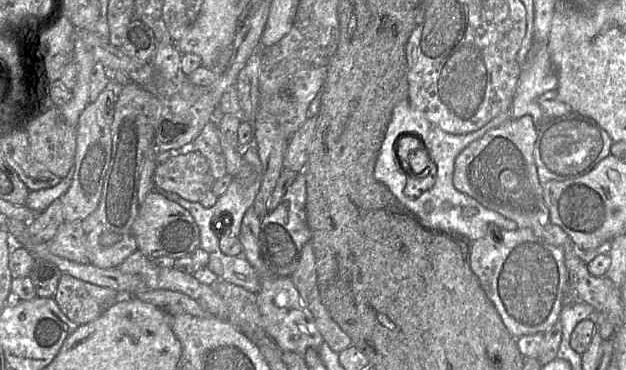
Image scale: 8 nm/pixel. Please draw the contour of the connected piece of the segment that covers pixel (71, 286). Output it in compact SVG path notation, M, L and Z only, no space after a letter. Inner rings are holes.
M63 273L53 299L72 322L84 325L100 317L120 297L112 288L98 286Z

